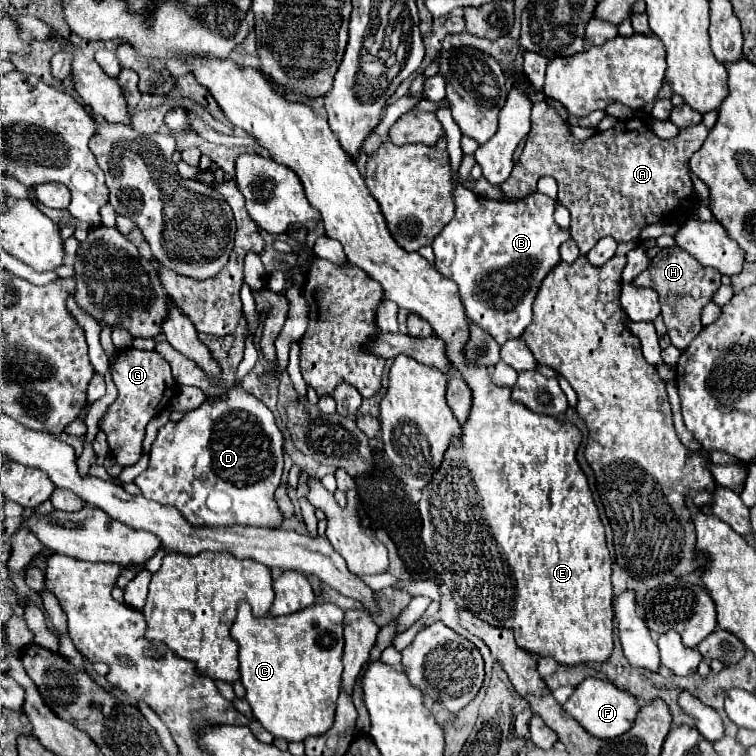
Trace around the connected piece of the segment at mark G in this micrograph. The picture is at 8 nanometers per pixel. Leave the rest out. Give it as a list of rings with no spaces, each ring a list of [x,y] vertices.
[[[124,349],[114,359],[112,379],[118,387],[118,399],[108,407],[102,431],[106,433],[108,445],[116,457],[120,467],[134,465],[142,457],[142,441],[146,435],[148,421],[168,407],[168,397],[172,387],[176,387],[174,377],[170,373],[170,363],[158,355],[156,351],[140,351],[140,349]]]

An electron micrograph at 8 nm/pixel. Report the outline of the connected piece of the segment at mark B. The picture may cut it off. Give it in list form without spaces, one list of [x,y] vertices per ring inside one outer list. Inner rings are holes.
[[[456,185],[454,191],[456,215],[434,239],[436,269],[448,279],[456,281],[460,289],[460,299],[466,307],[466,313],[472,323],[478,323],[486,333],[490,333],[500,345],[508,339],[516,339],[532,321],[532,303],[544,281],[544,277],[560,261],[560,245],[570,239],[570,231],[560,229],[554,221],[554,201],[546,195],[534,193],[532,197],[518,203],[500,203],[482,197],[476,197],[472,191]]]

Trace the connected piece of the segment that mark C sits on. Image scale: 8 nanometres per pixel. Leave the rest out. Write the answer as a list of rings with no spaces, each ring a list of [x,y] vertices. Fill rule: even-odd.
[[[238,603],[238,615],[230,629],[232,639],[238,643],[238,659],[242,683],[246,687],[246,701],[250,703],[254,717],[274,737],[286,741],[304,741],[312,735],[324,735],[334,725],[336,699],[342,687],[342,621],[344,611],[332,603],[314,603],[304,611],[284,617],[254,617],[248,603]]]

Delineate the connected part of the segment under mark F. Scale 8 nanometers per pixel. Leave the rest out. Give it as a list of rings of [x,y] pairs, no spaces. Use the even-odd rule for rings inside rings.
[[[584,679],[572,697],[564,703],[564,709],[594,737],[598,739],[614,739],[622,733],[626,733],[636,719],[636,713],[640,711],[640,701],[624,689],[618,689],[614,683],[604,681],[604,679]]]

